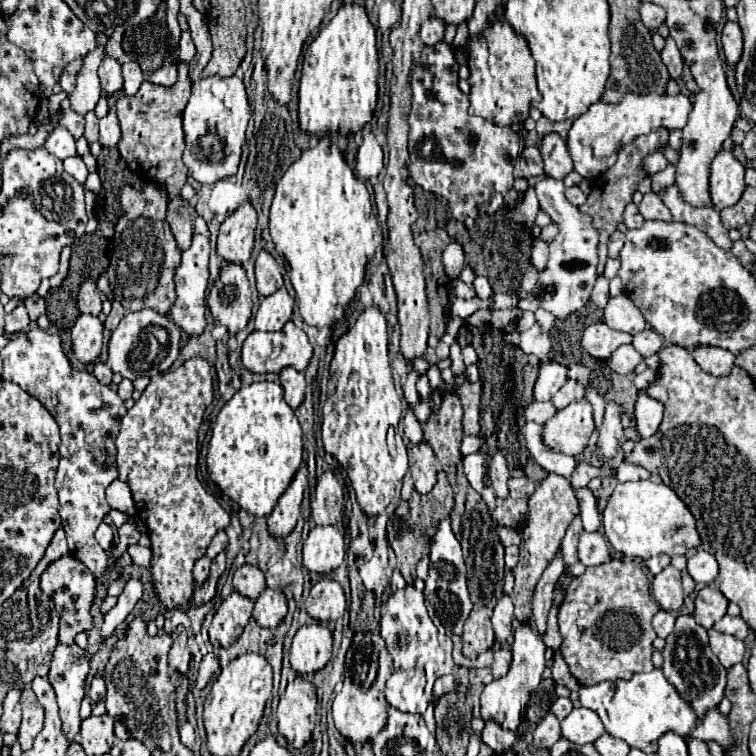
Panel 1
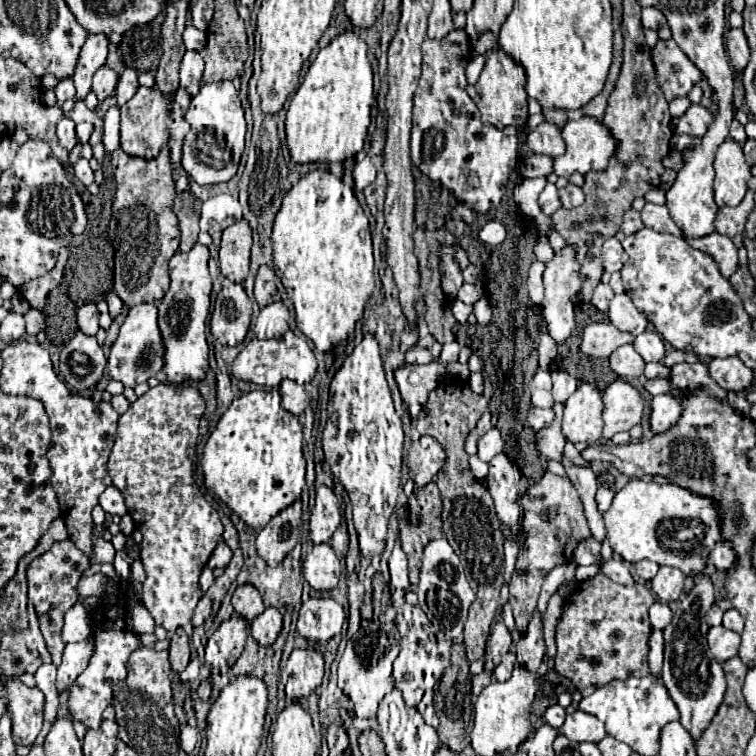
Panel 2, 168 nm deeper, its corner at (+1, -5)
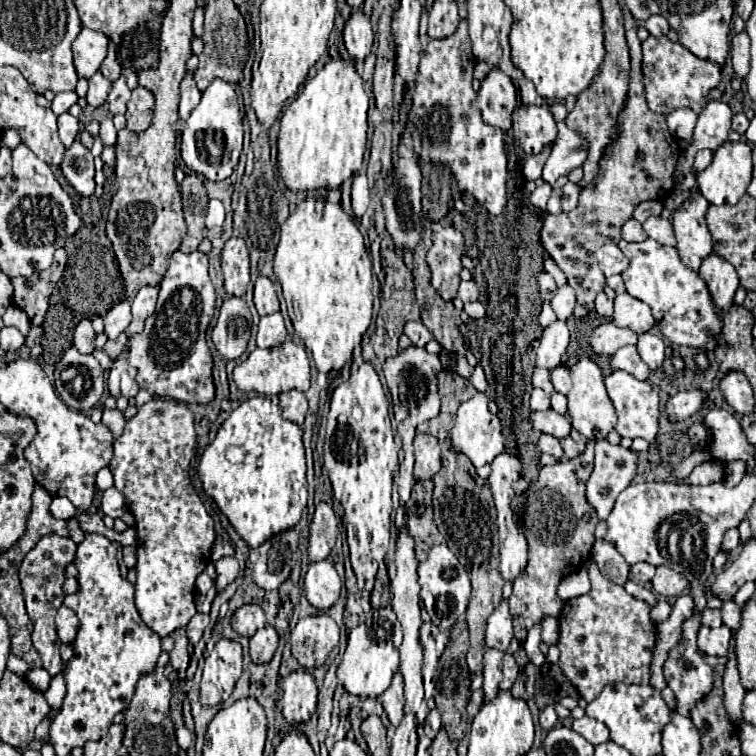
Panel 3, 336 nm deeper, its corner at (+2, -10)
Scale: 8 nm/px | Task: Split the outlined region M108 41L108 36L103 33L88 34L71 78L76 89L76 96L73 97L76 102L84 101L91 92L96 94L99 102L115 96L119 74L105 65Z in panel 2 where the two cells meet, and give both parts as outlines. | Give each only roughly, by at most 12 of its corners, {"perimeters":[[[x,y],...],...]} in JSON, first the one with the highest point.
{"perimeters":[[[88,34],[71,78],[76,102],[106,64],[108,36]],[[108,65],[94,74],[92,92],[99,102],[115,96],[119,74]]]}

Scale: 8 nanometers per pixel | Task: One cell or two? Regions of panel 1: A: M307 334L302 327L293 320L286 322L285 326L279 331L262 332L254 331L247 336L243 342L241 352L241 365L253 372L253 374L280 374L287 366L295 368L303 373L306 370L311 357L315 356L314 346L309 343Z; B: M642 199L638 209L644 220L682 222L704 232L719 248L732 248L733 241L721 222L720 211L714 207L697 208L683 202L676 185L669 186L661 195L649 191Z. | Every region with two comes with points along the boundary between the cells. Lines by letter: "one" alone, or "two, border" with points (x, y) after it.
A: one
B: two, border (660, 195), (660, 199), (669, 210), (673, 220)

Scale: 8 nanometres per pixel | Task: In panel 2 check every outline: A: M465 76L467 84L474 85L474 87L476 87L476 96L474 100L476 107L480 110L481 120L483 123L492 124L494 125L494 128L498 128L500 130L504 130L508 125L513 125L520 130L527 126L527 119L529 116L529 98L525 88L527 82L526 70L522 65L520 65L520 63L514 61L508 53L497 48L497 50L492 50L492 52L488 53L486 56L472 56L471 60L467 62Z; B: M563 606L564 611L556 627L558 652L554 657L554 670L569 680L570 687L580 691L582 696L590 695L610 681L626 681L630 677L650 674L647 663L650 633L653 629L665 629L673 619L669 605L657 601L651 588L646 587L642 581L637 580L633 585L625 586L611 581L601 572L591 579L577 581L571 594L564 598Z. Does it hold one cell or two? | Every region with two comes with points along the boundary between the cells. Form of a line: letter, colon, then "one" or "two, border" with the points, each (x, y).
A: two, border (485, 56), (484, 64), (474, 85)
B: two, border (655, 599), (648, 609), (648, 621), (652, 629)

